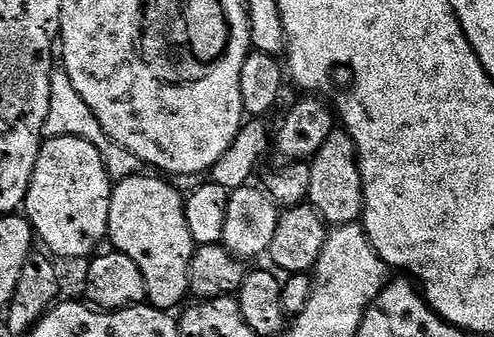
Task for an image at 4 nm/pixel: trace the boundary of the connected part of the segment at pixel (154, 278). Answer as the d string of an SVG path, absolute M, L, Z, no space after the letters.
M147 173L151 175L131 175L128 179L123 179L114 184L111 188L111 205L109 207L109 225L107 226L107 239L109 240L110 246L114 250L125 253L125 257L132 258L133 261L137 261L137 269L141 269L141 273L145 276L145 287L147 289L147 303L150 306L156 307L159 311L165 311L168 313L174 312L175 306L182 301L183 298L188 298L190 287L190 267L193 261L194 253L197 245L193 241L193 233L189 233L189 221L185 221L185 195L184 192L179 192L171 182L166 178L160 177L155 173Z

